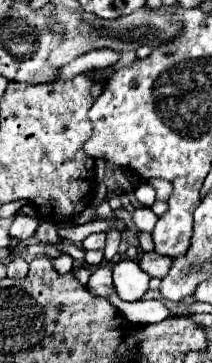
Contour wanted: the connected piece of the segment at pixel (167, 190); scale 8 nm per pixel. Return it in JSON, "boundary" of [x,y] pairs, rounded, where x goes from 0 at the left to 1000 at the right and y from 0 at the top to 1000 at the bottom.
{"boundary":[[[717,490],[708,501],[717,501],[717,512],[736,512],[736,545],[792,551],[792,540],[811,534],[811,507],[792,496],[736,496],[736,490]]]}

